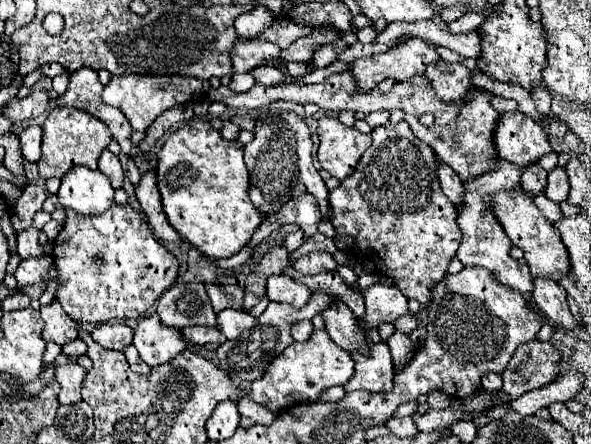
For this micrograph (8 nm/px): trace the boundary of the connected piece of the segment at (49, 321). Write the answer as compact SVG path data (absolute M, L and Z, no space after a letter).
M52 300L48 306L42 306L40 312L42 312L42 320L44 320L42 338L46 342L56 342L62 346L78 336L76 322L62 310L58 300Z

